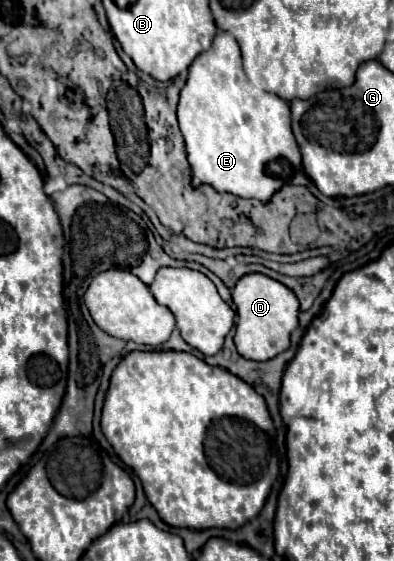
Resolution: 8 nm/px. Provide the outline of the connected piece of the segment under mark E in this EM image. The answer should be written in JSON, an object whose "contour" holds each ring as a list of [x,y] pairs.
{"contour":[[[218,31],[212,47],[198,55],[190,65],[190,73],[178,101],[178,125],[186,143],[186,155],[192,173],[192,187],[210,185],[218,193],[232,193],[242,199],[258,199],[268,203],[284,185],[284,173],[296,173],[302,167],[302,155],[293,135],[290,103],[264,89],[262,79],[250,79],[244,71],[242,51],[236,39]]]}

